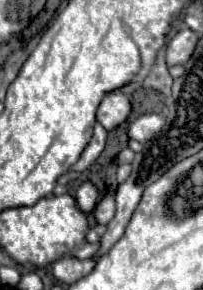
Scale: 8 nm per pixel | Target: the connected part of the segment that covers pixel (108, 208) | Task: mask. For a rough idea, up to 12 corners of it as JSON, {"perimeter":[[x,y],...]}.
{"perimeter":[[107,195],[97,203],[97,223],[107,225],[115,215],[115,195]]}

